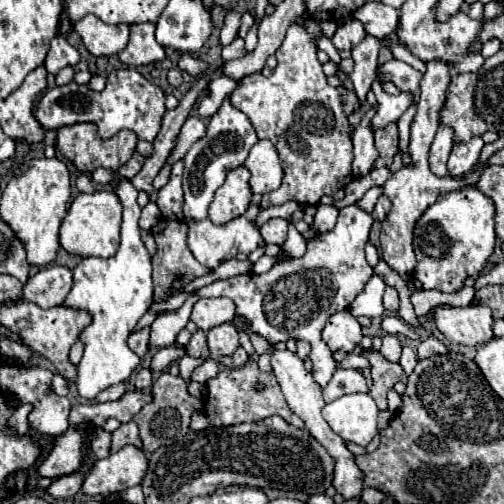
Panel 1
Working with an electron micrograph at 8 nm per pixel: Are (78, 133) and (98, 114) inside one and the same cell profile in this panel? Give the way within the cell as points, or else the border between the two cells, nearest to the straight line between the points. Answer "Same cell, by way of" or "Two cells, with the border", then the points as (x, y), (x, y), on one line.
Two cells, with the border (57, 131), (59, 128), (72, 126), (73, 124), (93, 123), (97, 125), (99, 138), (106, 140), (125, 129)

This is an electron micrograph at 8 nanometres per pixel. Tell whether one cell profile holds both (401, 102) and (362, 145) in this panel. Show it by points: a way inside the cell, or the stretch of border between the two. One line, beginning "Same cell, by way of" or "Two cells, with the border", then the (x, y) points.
Two cells, with the border (374, 131), (372, 131), (371, 128), (369, 128), (369, 122), (371, 121), (371, 118), (373, 118), (373, 116), (375, 115), (376, 106)

